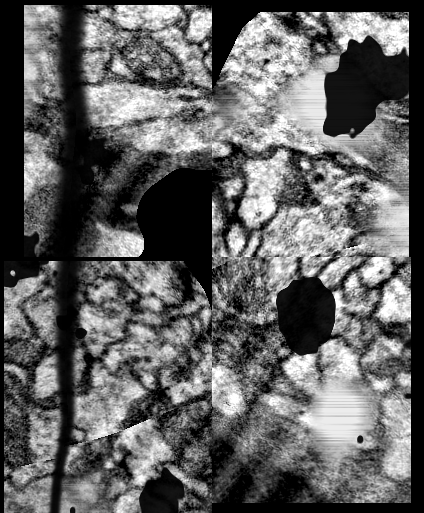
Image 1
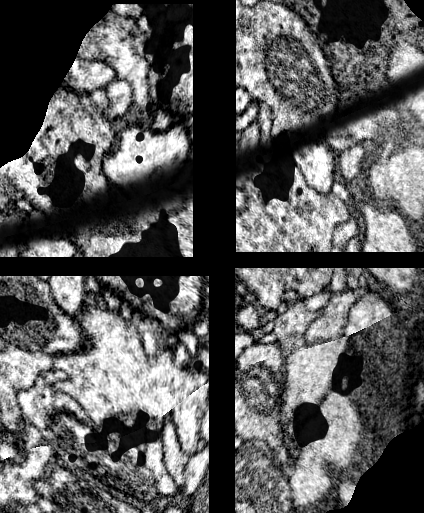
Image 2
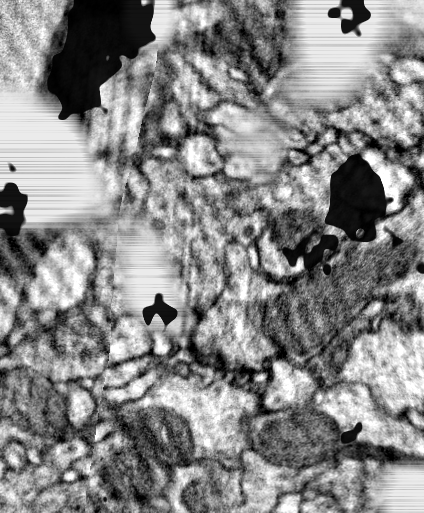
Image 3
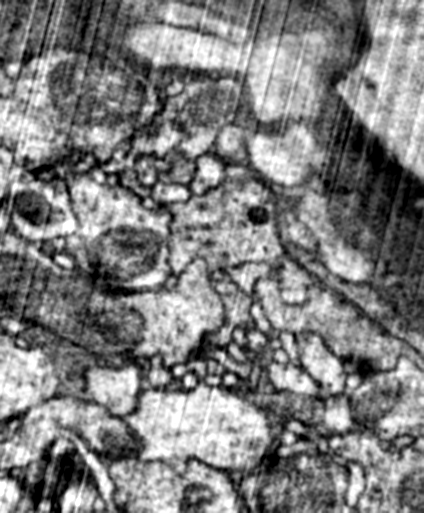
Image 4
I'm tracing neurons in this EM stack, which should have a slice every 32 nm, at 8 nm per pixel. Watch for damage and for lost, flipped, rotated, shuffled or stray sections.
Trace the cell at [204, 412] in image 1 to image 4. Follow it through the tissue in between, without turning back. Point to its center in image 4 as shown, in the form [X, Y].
[210, 424]

